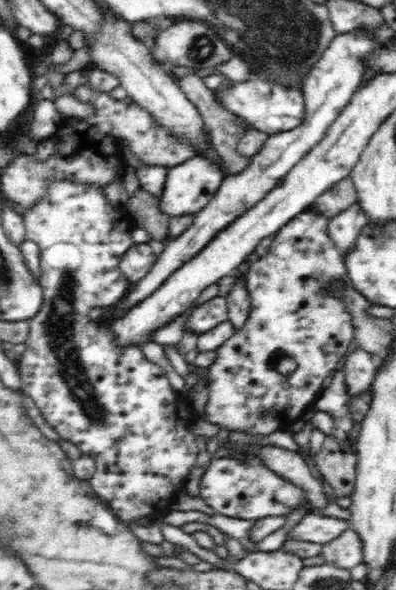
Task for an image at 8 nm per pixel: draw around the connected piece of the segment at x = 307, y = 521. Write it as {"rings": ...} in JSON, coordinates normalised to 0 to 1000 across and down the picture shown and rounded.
{"rings":[[[778,868],[742,893],[735,893],[727,912],[821,924],[876,895],[881,895],[879,881]]]}

